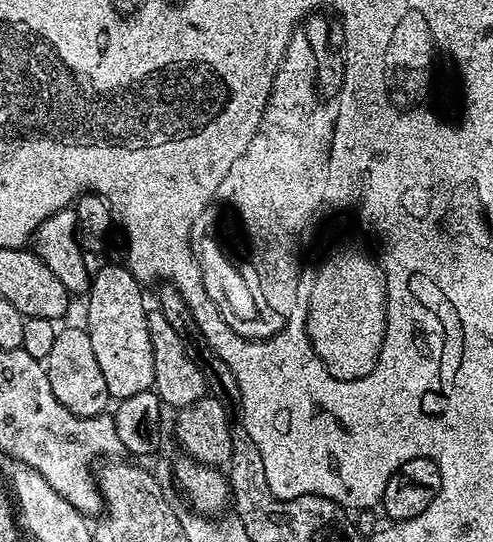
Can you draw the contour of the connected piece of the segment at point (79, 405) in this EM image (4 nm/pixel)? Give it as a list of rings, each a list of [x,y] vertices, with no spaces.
[[[87,328],[64,329],[56,334],[50,347],[48,360],[44,362],[48,372],[50,387],[66,411],[74,411],[79,417],[99,417],[110,404],[106,379],[102,379],[102,367],[98,367],[98,358],[94,355],[94,346],[90,343]]]

